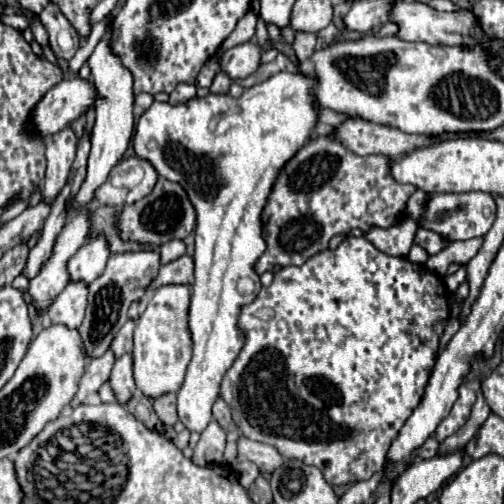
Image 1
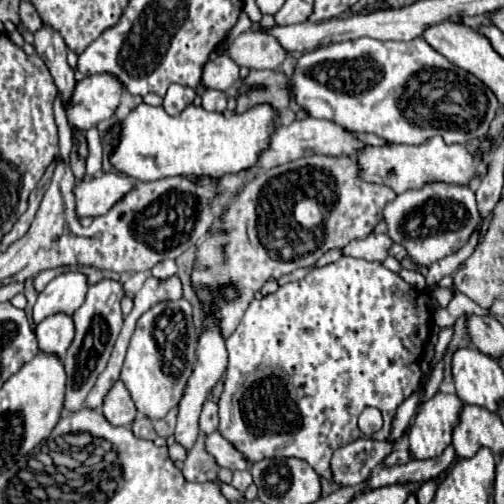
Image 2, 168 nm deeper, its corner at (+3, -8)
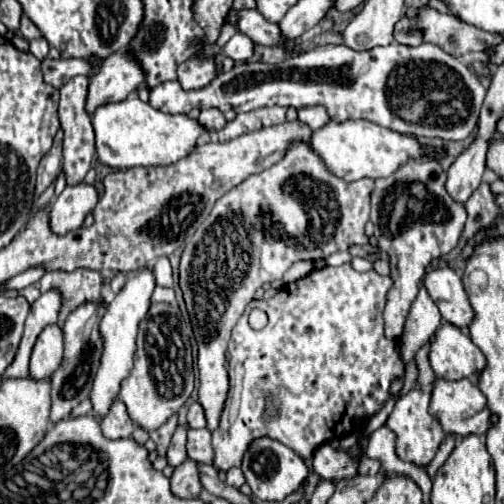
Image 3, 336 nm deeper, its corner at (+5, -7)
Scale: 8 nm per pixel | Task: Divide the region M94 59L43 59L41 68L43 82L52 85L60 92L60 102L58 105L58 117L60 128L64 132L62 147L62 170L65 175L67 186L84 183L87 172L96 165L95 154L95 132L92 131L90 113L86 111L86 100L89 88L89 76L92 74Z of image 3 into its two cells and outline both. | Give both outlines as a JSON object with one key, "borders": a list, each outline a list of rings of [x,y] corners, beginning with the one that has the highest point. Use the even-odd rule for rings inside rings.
{"borders":[[[[43,59],[41,68],[43,82],[60,89],[66,85],[70,79],[79,75],[90,76],[95,69],[94,59]]],[[[79,75],[70,79],[66,85],[63,85],[63,87],[58,90],[60,92],[58,117],[60,119],[60,128],[62,128],[64,132],[62,170],[67,186],[84,183],[87,172],[96,165],[95,132],[92,131],[90,113],[86,111],[88,88],[89,76]]]]}

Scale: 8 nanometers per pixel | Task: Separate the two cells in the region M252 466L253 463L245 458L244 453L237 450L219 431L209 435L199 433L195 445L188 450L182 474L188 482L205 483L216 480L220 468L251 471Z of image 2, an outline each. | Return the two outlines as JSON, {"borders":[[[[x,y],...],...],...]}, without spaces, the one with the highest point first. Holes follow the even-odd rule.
{"borders":[[[[219,431],[206,435],[205,447],[207,452],[214,456],[220,468],[229,468],[232,471],[251,471],[253,463],[247,460],[244,453],[237,450]]],[[[199,433],[195,445],[188,450],[184,460],[182,474],[185,480],[193,483],[205,483],[217,479],[219,464],[205,447],[206,434]]]]}

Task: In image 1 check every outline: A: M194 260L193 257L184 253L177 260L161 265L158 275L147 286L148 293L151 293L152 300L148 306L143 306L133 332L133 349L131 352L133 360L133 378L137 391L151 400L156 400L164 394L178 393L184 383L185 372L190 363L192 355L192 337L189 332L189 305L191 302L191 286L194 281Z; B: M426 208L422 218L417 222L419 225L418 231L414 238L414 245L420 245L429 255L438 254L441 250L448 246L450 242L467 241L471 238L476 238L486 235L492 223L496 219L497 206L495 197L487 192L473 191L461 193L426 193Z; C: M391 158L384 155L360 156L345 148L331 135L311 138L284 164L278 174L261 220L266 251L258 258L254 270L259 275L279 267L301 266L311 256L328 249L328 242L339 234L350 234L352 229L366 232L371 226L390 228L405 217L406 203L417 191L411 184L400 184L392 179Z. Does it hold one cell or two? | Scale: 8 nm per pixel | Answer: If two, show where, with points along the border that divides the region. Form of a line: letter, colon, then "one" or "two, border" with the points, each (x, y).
A: two, border (190, 287), (183, 283), (169, 283), (161, 285), (151, 293)
B: two, border (419, 228), (429, 229), (438, 233), (448, 243)
C: one

